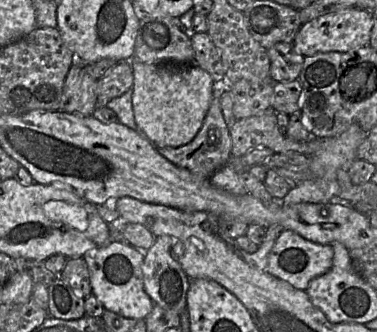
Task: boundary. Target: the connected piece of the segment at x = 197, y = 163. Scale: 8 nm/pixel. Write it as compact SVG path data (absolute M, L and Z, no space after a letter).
M227 81L214 82L213 98L202 127L195 138L180 147L159 147L159 153L174 165L189 170L203 178L209 178L214 172L228 164L231 158L232 139L221 108L221 96L230 90Z

